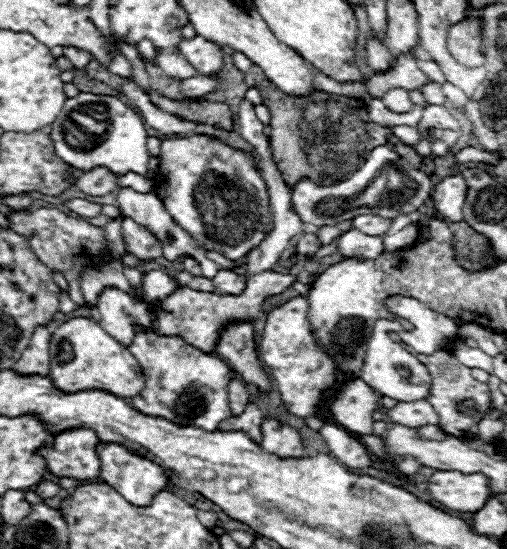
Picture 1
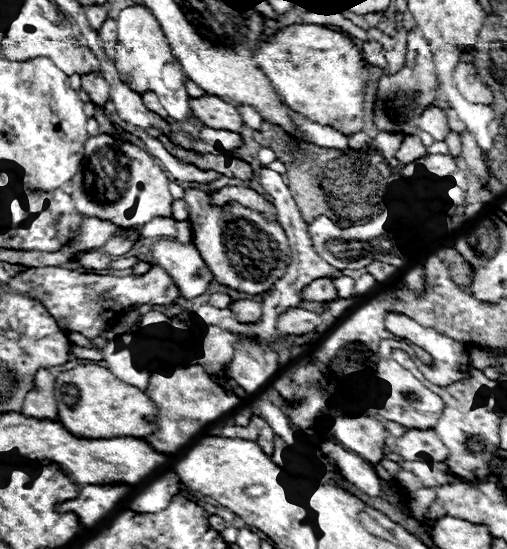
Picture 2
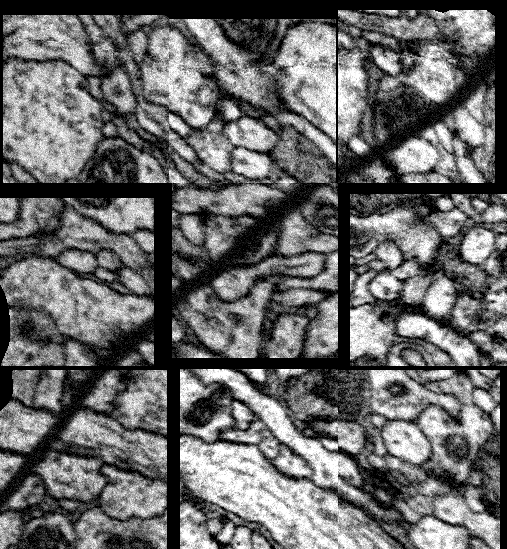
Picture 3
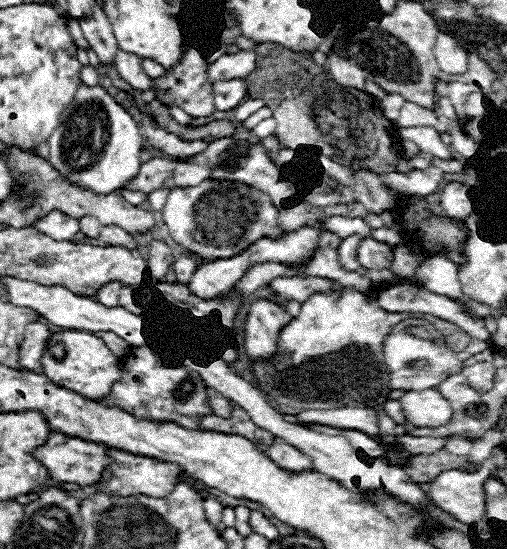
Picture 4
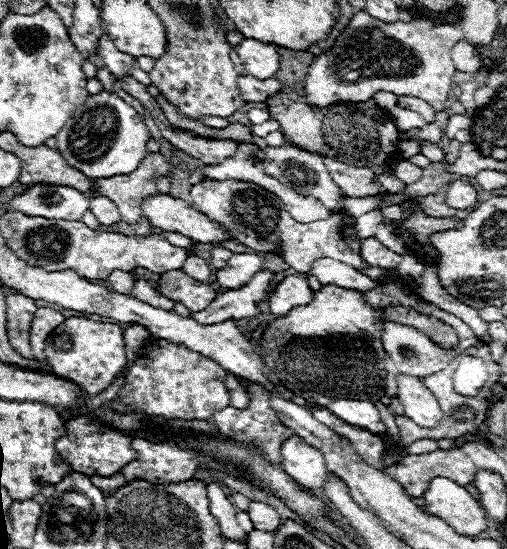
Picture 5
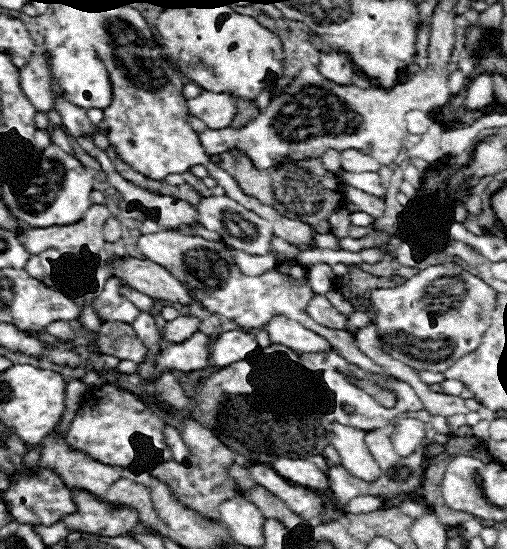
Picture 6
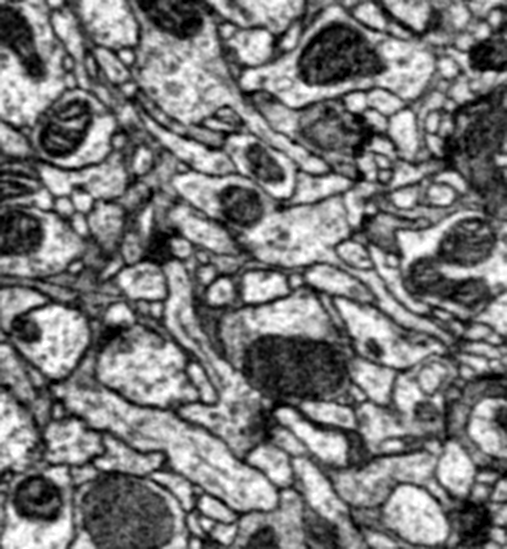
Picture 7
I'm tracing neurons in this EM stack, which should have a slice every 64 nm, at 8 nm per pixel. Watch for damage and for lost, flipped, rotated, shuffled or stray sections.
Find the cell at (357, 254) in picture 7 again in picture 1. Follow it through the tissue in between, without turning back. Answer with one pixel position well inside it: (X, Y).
(353, 245)

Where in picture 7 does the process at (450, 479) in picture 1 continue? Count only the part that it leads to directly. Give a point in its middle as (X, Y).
(412, 513)

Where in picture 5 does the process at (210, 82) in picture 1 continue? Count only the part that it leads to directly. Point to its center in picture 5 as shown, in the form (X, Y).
(254, 90)

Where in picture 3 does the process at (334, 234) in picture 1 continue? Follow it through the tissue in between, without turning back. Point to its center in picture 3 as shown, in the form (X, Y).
(330, 280)

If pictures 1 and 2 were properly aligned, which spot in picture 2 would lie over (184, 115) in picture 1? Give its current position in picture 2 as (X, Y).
(200, 161)

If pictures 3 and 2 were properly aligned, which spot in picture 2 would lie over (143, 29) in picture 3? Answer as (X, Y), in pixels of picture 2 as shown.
(111, 17)

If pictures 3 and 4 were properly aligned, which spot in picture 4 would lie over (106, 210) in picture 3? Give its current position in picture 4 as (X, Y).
(95, 170)

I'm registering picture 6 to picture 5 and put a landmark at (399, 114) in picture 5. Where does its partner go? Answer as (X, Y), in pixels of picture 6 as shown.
(349, 172)

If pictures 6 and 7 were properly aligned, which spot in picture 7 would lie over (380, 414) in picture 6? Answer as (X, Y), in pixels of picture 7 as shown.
(409, 356)

